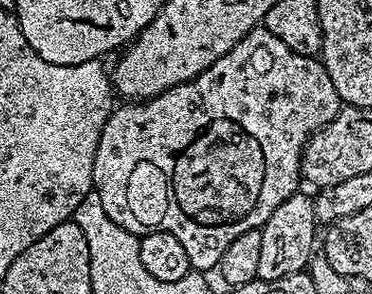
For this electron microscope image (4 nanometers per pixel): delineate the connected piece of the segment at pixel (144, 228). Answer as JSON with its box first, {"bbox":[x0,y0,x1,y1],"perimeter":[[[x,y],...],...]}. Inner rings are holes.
{"bbox":[92,28,343,272],"perimeter":[[[258,28],[247,32],[231,52],[219,56],[193,81],[181,82],[153,98],[121,105],[101,129],[92,191],[99,194],[107,216],[120,228],[136,236],[154,230],[167,232],[183,244],[194,271],[209,272],[217,267],[235,236],[260,230],[271,212],[295,193],[305,145],[317,130],[335,120],[343,103],[324,62],[291,52],[279,36]]]}

